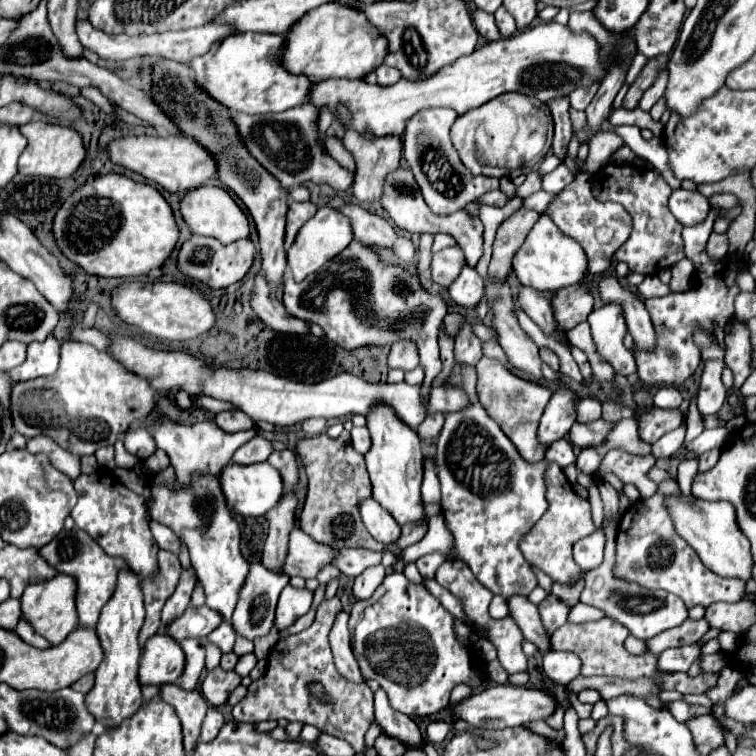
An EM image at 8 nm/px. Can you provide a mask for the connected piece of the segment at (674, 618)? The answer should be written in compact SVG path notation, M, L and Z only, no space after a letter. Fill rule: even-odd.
M601 482L599 492L601 492L601 498L605 504L605 522L607 522L605 530L603 530L607 536L605 560L601 566L597 566L585 574L585 590L581 594L581 602L603 610L607 618L623 624L639 640L649 640L669 628L683 624L683 620L687 620L687 608L683 606L681 598L677 598L665 590L647 590L639 584L631 584L631 582L625 582L619 576L615 576L615 572L613 572L613 568L615 568L615 532L617 532L617 522L619 522L615 518L615 514L619 512L619 496L609 482Z

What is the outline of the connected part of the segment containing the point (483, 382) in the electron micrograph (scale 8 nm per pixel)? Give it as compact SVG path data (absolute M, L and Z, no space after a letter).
M483 356L475 368L477 368L477 396L483 408L487 410L487 414L501 426L501 430L509 436L509 440L517 446L519 454L525 460L531 460L531 462L541 460L545 448L535 442L535 432L539 426L539 418L551 398L551 390L513 376L495 358Z

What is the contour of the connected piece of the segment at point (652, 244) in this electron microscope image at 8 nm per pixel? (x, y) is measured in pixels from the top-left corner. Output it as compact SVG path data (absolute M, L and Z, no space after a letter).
M609 162L605 168L601 168L593 176L593 196L597 200L609 200L621 204L631 220L633 220L633 230L627 242L615 252L615 260L625 262L633 272L641 274L655 274L659 270L671 268L675 262L683 260L683 240L681 240L681 230L683 226L675 216L671 216L667 208L667 198L671 194L669 184L655 172L647 168L639 168L633 164L615 164Z

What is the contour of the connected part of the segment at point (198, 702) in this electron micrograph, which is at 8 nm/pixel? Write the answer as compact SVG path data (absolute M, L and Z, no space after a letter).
M161 684L159 698L175 708L183 726L183 746L187 752L195 748L199 740L199 728L209 708L207 700L197 690L183 690L177 684Z

